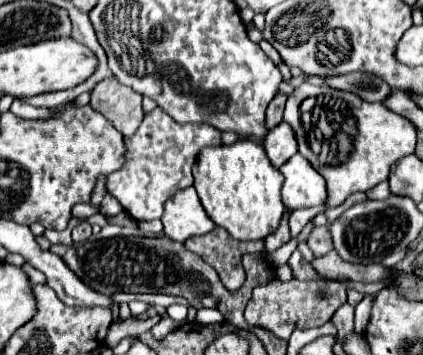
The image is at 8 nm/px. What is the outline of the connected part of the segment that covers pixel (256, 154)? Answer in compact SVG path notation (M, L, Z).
M241 139L233 145L201 149L193 167L195 189L203 209L217 227L223 227L233 239L257 241L277 229L285 207L281 203L283 175L269 163L261 143Z

